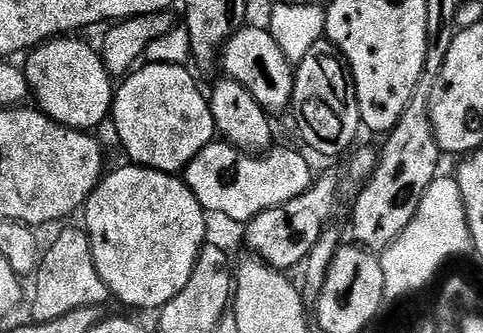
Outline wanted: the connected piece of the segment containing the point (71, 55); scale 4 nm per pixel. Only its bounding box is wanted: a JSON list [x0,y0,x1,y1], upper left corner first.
[23,36,115,132]

